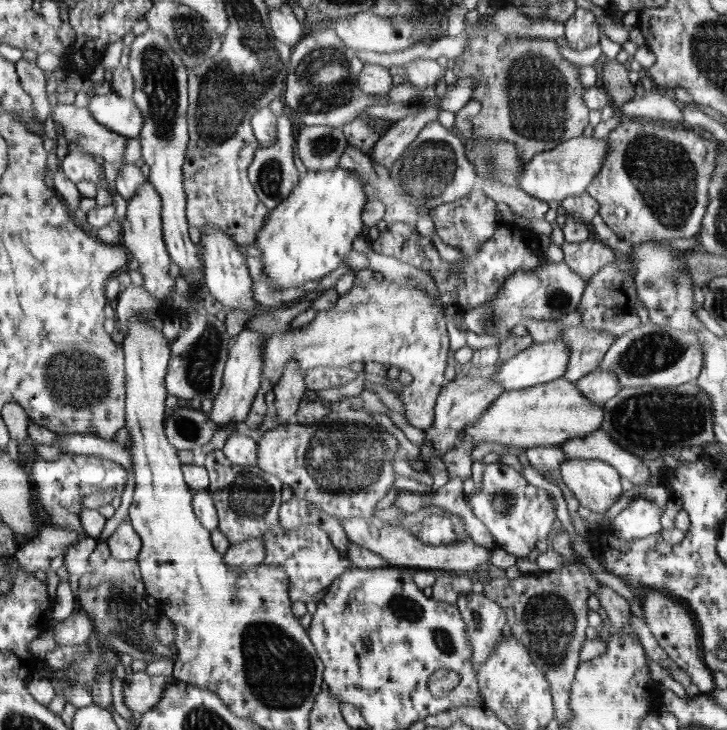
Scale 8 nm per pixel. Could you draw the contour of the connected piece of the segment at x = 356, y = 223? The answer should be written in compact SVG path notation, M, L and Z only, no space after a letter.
M337 166L334 169L307 171L304 178L294 186L292 193L269 211L264 228L257 234L257 248L262 255L264 272L275 286L282 289L301 287L304 282L320 280L340 266L344 257L353 249L353 242L366 233L362 222L362 210L368 202L360 174Z

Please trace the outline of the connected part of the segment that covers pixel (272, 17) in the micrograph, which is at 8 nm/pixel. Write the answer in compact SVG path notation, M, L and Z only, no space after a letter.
M287 4L278 8L270 8L269 21L272 23L276 37L292 48L306 33L306 30L302 28L302 23Z

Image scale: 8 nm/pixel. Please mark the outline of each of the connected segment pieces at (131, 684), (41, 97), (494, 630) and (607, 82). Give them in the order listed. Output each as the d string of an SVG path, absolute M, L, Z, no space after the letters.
M133 672L123 680L123 702L131 712L145 713L161 699L163 689L174 682L173 676L150 676Z
M24 59L16 62L15 70L23 90L32 98L36 117L45 122L50 112L50 100L46 92L44 72L34 61L27 62Z
M483 593L461 595L456 606L466 623L466 633L472 642L474 671L478 673L501 637L502 628L507 623L506 612Z
M607 60L602 70L602 87L608 94L611 104L622 107L636 97L635 84L628 79L629 68L616 60Z

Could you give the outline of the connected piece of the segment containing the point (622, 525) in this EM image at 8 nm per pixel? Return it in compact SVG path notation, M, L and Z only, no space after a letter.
M633 498L612 521L611 530L626 541L646 538L660 532L662 510L652 499Z

